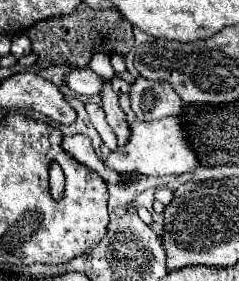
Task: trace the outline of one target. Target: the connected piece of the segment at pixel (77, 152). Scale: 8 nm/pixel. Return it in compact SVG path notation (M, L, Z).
M84 135L64 136L62 141L62 149L72 157L76 159L78 163L86 165L88 169L92 169L94 173L98 173L106 183L118 183L120 181L120 175L110 171L102 159L94 153L92 149L91 140Z

